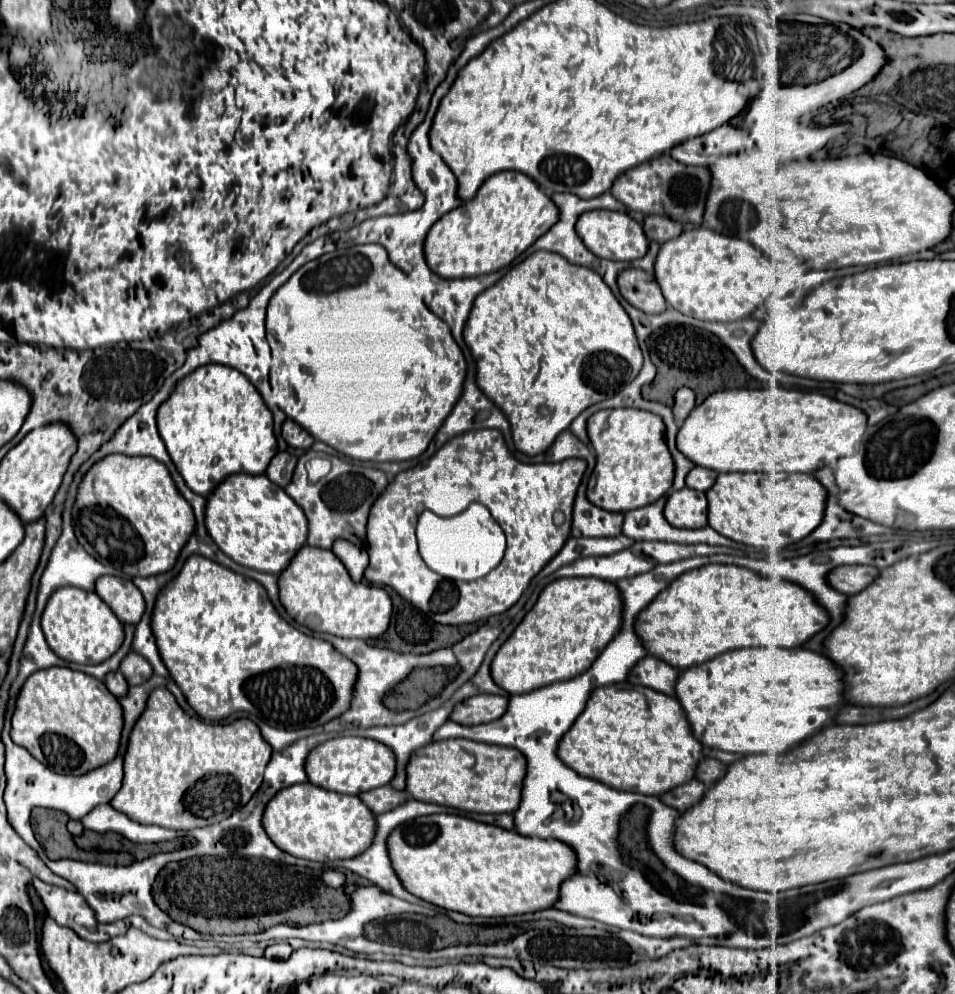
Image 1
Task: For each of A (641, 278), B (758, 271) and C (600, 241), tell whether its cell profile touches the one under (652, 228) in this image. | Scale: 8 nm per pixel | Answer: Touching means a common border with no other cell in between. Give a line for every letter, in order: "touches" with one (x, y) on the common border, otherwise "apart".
A: apart
B: touches (671, 238)
C: touches (644, 232)

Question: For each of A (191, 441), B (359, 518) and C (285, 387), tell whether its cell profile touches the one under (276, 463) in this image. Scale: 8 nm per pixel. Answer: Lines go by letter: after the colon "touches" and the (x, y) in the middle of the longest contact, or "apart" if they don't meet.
A: touches (269, 462)
B: touches (292, 473)
C: apart

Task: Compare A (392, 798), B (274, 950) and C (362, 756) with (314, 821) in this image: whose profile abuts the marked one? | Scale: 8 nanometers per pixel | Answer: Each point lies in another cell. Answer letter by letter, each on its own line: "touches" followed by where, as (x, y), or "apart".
A: touches (366, 806)
B: apart
C: touches (332, 790)

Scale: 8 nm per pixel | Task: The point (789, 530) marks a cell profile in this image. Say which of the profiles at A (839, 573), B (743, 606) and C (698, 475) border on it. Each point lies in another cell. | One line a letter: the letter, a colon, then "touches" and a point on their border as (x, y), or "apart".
A: apart
B: apart
C: touches (713, 484)

